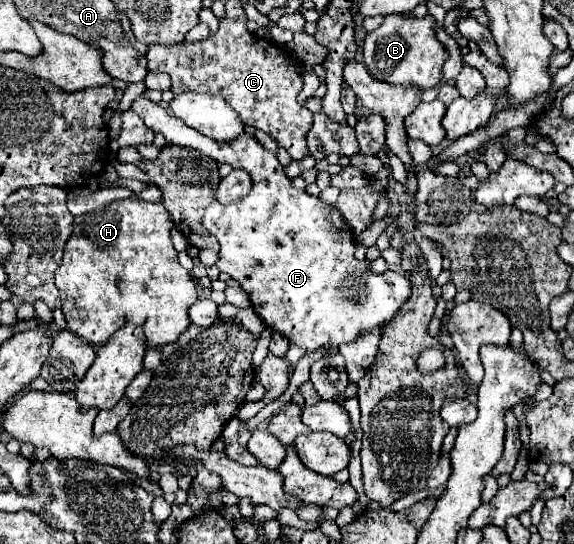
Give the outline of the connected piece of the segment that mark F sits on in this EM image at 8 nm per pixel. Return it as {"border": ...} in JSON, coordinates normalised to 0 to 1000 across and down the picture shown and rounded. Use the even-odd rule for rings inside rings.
{"border":[[[240,178],[230,189],[230,200],[247,215],[254,233],[261,233],[268,244],[282,244],[293,263],[314,270],[338,270],[380,300],[401,300],[408,311],[436,318],[443,336],[439,358],[429,358],[415,373],[401,377],[369,369],[352,399],[352,414],[383,447],[383,472],[376,491],[422,524],[422,531],[436,542],[443,572],[460,586],[460,594],[474,608],[488,612],[509,634],[519,634],[537,649],[564,638],[564,653],[582,653],[589,649],[589,638],[596,631],[613,631],[617,623],[631,619],[634,612],[655,601],[672,601],[672,594],[679,594],[679,586],[686,586],[686,579],[700,568],[700,561],[714,546],[714,520],[707,517],[704,502],[652,502],[645,494],[648,480],[620,476],[617,428],[603,414],[596,392],[585,381],[564,373],[561,366],[516,347],[509,340],[509,329],[498,322],[498,311],[488,303],[481,281],[453,267],[453,259],[443,248],[422,244],[415,256],[404,256],[401,263],[373,263],[373,256],[359,256],[359,248],[324,233],[324,226],[296,211],[286,197],[251,178]]]}

